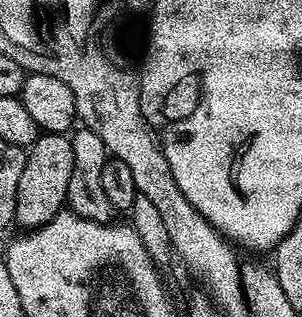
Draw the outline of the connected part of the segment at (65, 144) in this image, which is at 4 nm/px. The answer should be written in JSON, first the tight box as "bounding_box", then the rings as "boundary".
{"bounding_box":[16,134,74,229],"boundary":[[[40,134],[24,156],[22,178],[18,181],[16,223],[24,229],[46,225],[58,212],[65,210],[68,202],[70,173],[74,169],[74,149],[67,134]]]}

